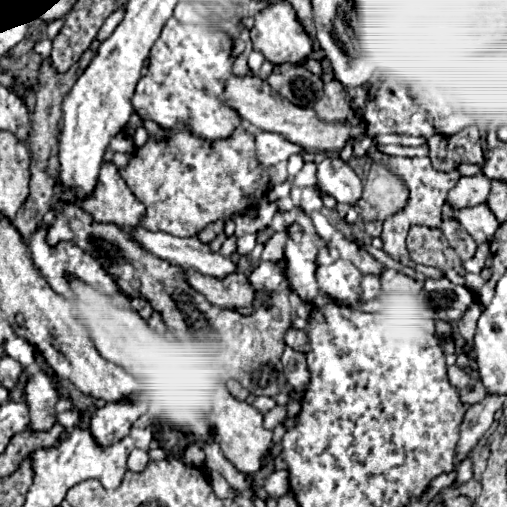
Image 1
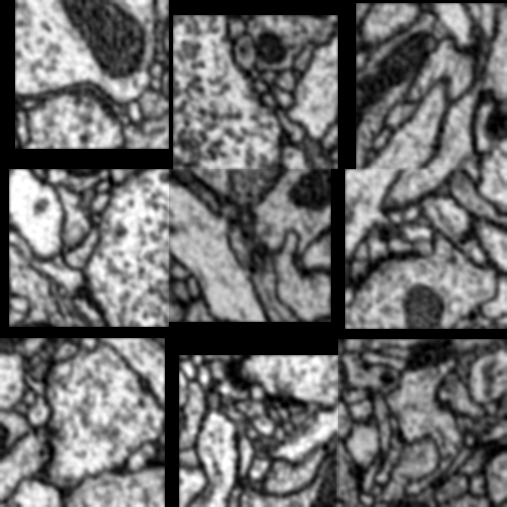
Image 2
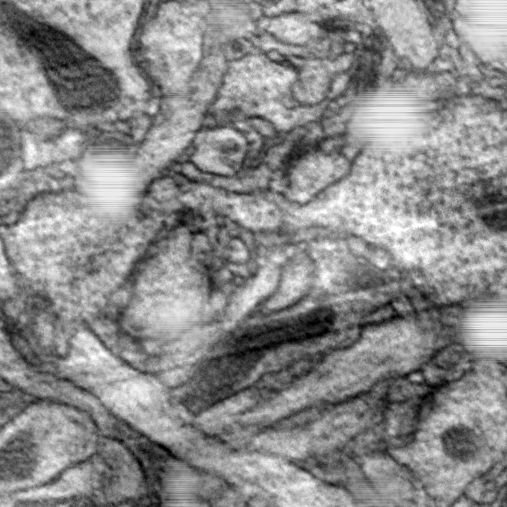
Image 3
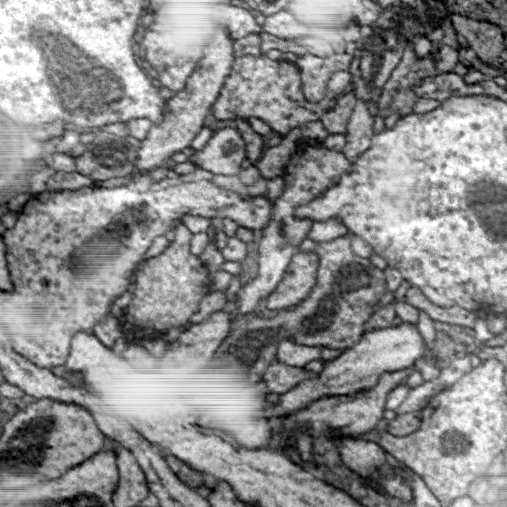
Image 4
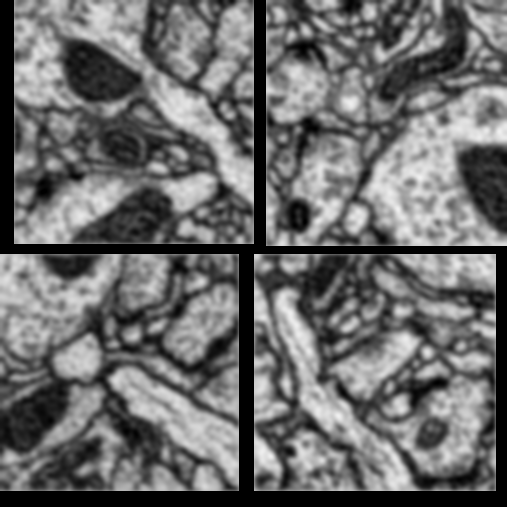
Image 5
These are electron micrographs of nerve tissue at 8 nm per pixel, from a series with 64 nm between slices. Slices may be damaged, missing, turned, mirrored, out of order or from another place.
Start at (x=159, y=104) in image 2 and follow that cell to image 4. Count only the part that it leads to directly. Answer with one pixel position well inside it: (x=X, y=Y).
(x=139, y=128)

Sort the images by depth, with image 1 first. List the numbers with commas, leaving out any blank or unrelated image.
1, 2, 3, 4, 5

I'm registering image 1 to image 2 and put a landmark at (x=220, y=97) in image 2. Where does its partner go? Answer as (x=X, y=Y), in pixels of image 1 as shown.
(x=328, y=407)

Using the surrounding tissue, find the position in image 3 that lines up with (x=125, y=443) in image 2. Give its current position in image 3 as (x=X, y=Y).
(x=101, y=281)

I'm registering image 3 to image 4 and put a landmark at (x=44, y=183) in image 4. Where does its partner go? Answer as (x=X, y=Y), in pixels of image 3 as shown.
(x=44, y=183)

